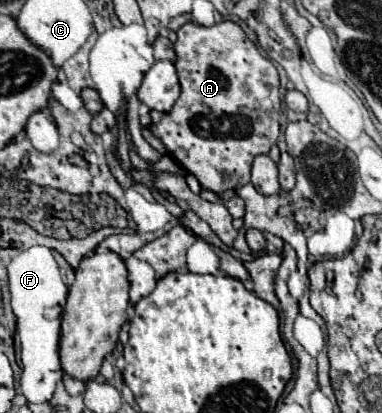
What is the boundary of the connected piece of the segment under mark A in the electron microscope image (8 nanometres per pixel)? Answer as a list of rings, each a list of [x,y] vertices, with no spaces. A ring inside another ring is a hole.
[[[229,19],[215,23],[211,27],[185,23],[177,31],[175,53],[177,53],[175,69],[179,75],[181,95],[171,107],[171,111],[167,111],[159,123],[151,125],[153,135],[165,145],[167,153],[187,173],[197,177],[203,189],[209,189],[215,193],[227,191],[227,189],[239,189],[243,187],[243,183],[249,183],[251,179],[253,187],[259,193],[263,195],[279,193],[281,187],[277,181],[277,165],[267,155],[271,145],[275,145],[279,139],[281,93],[279,93],[279,73],[275,65],[259,53],[257,45],[245,35],[241,25]]]

